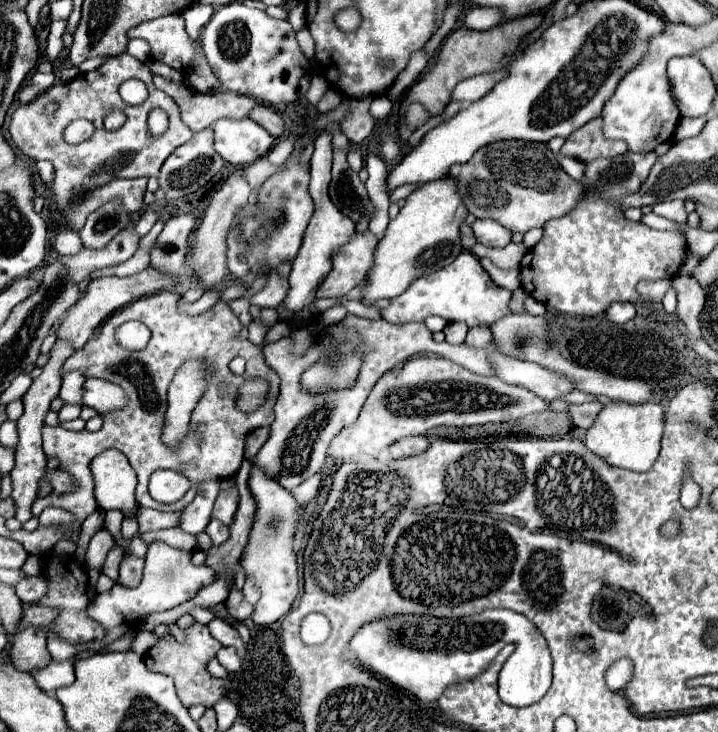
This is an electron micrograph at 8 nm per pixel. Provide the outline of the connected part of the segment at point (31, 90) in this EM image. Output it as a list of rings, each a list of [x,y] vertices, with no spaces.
[[[35,72],[33,78],[29,80],[29,84],[19,92],[19,102],[21,104],[31,102],[33,98],[37,98],[45,90],[49,90],[53,86],[53,82],[55,82],[55,76],[53,74],[39,74],[39,72]]]

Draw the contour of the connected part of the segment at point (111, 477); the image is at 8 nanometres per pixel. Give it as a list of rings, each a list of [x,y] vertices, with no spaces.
[[[109,448],[97,454],[89,466],[95,480],[97,504],[103,510],[121,510],[133,516],[137,512],[137,476],[123,452]]]

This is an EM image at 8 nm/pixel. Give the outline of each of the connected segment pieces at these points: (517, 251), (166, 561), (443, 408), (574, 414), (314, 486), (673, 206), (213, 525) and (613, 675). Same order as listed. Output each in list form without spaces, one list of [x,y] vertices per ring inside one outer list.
[[[475,244],[471,250],[471,254],[475,254],[477,258],[491,258],[499,268],[513,268],[513,266],[519,266],[523,254],[525,254],[525,248],[523,244],[507,244],[505,248],[489,248],[489,246],[483,246],[483,244]]]
[[[153,542],[147,550],[147,556],[145,556],[145,568],[143,568],[143,580],[139,586],[135,588],[127,588],[127,586],[121,586],[121,584],[115,584],[111,590],[107,592],[101,592],[97,594],[91,604],[89,604],[89,616],[93,620],[97,620],[105,630],[107,630],[107,636],[105,640],[101,642],[93,642],[93,644],[85,644],[85,646],[69,646],[67,642],[61,642],[61,640],[53,640],[49,636],[47,640],[47,648],[49,648],[49,654],[53,656],[53,660],[57,662],[65,662],[69,660],[71,656],[79,654],[79,652],[85,652],[85,650],[93,650],[93,652],[101,652],[103,648],[107,648],[111,642],[115,642],[117,638],[125,636],[127,632],[135,630],[135,628],[141,628],[143,626],[143,620],[153,614],[153,612],[165,612],[165,610],[171,610],[191,598],[197,596],[197,592],[209,584],[215,582],[215,572],[213,568],[209,568],[207,564],[201,564],[201,566],[195,566],[191,562],[191,552],[187,550],[179,550],[179,548],[171,548],[163,542]]]
[[[423,354],[409,358],[401,368],[381,376],[369,392],[359,418],[331,440],[329,458],[333,462],[345,462],[345,458],[351,456],[373,456],[399,438],[419,436],[435,426],[465,428],[487,422],[507,422],[543,410],[547,410],[547,402],[527,388],[505,384],[495,376],[473,374],[441,356]]]
[[[591,402],[591,404],[579,404],[579,406],[569,406],[567,414],[573,422],[573,426],[577,428],[589,428],[597,416],[597,412],[601,410],[599,402]]]
[[[315,474],[315,476],[307,478],[303,484],[299,484],[297,488],[293,488],[293,496],[297,498],[297,502],[301,506],[305,506],[311,498],[317,496],[319,488],[321,488],[321,474]]]
[[[681,200],[659,202],[659,204],[655,204],[653,212],[655,212],[655,214],[659,214],[659,216],[663,216],[663,218],[675,220],[675,222],[685,222],[685,220],[687,220],[687,212],[685,212],[685,208],[683,208],[683,202],[681,202]]]
[[[211,518],[211,522],[207,524],[205,532],[211,536],[213,546],[221,546],[221,544],[229,538],[229,528],[223,526],[223,524],[221,524],[219,520],[215,520],[215,518]]]
[[[619,660],[615,662],[607,674],[605,674],[605,682],[607,682],[607,688],[613,690],[613,692],[619,692],[625,688],[625,684],[629,682],[629,676],[631,676],[631,664],[629,660]]]

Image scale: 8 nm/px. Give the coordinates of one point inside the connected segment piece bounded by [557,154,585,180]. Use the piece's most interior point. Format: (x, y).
(574, 168)

